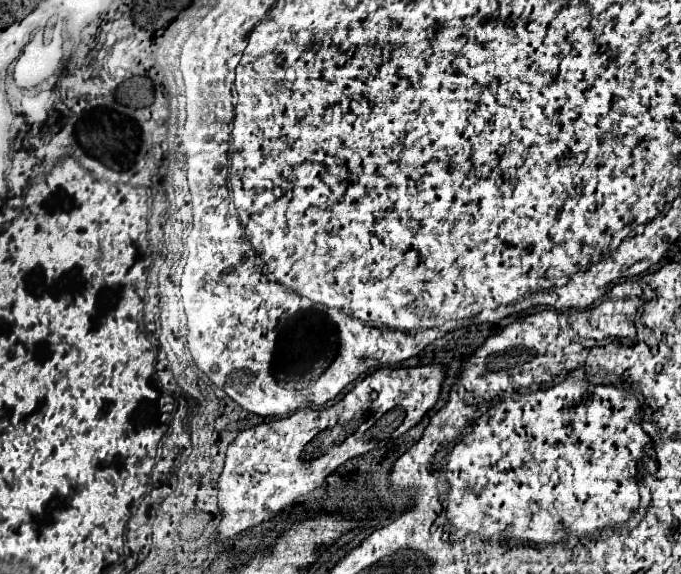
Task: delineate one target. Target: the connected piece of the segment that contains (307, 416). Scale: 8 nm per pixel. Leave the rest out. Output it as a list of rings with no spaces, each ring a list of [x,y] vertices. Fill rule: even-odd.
[[[441,365],[411,369],[385,367],[361,379],[351,391],[345,393],[341,401],[331,407],[321,411],[307,407],[289,417],[265,421],[241,431],[227,449],[225,467],[219,477],[217,501],[221,519],[213,541],[225,543],[245,529],[273,519],[285,507],[293,505],[295,499],[319,487],[339,465],[351,457],[375,449],[375,441],[369,441],[365,431],[393,407],[405,407],[405,421],[395,431],[395,437],[403,435],[437,403],[441,381]]]

